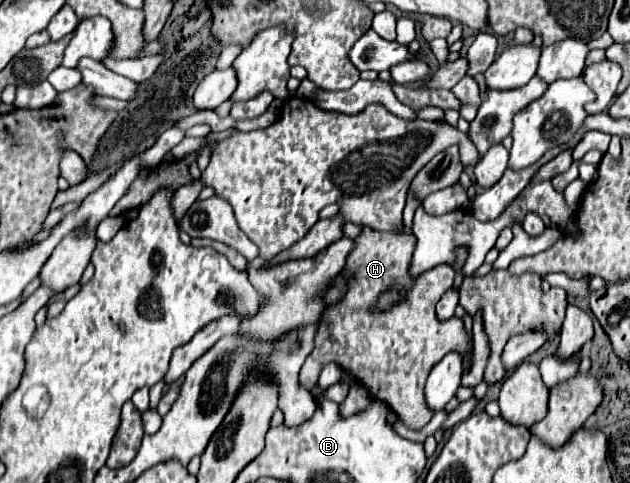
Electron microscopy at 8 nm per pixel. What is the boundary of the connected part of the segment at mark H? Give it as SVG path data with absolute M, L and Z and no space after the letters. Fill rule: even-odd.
M362 227L360 235L354 239L354 251L348 253L344 265L346 293L338 303L328 305L322 313L314 337L314 349L300 369L300 385L312 389L322 367L328 361L336 361L342 369L364 383L372 397L390 405L408 429L420 431L435 414L424 401L424 385L430 369L448 351L456 349L466 353L468 337L462 319L440 321L436 317L436 303L444 291L454 285L454 269L450 265L438 265L420 277L412 277L408 265L414 247L416 237L412 237L412 233L392 235ZM396 285L406 289L404 297L390 309L380 311L376 307L380 295L392 291Z

